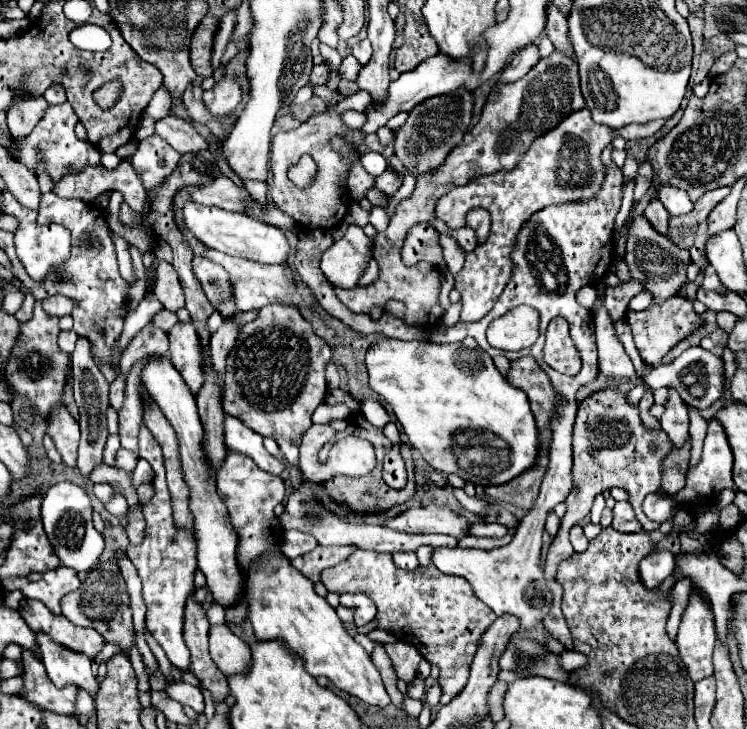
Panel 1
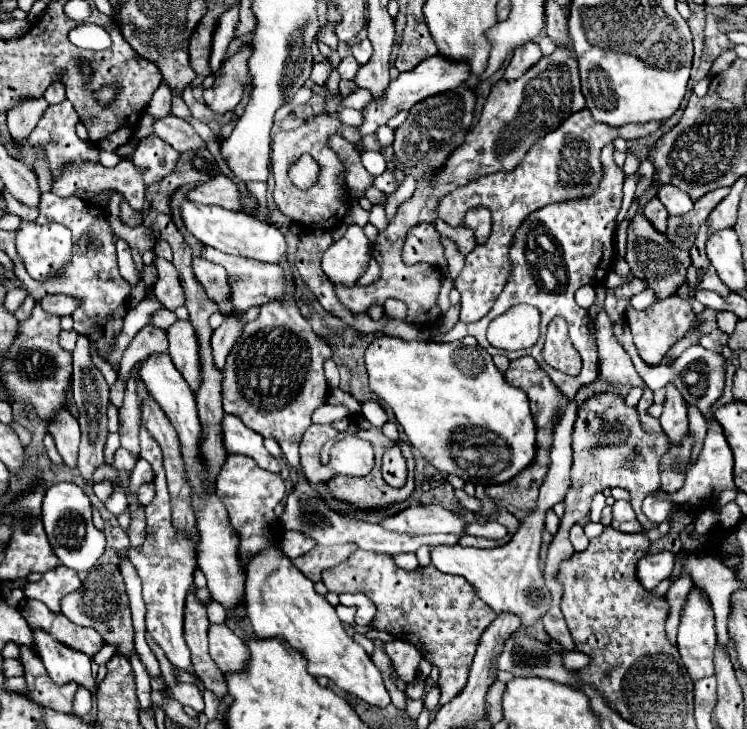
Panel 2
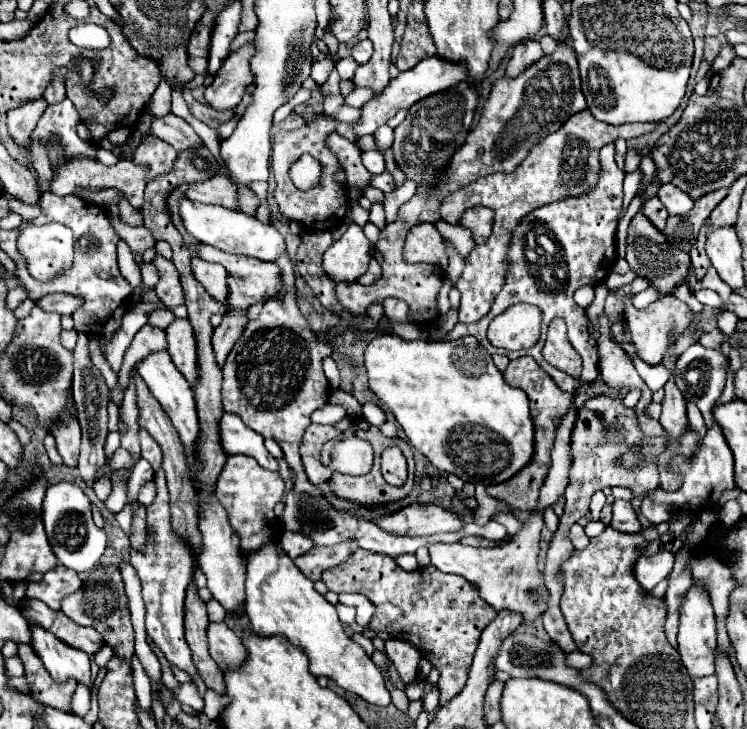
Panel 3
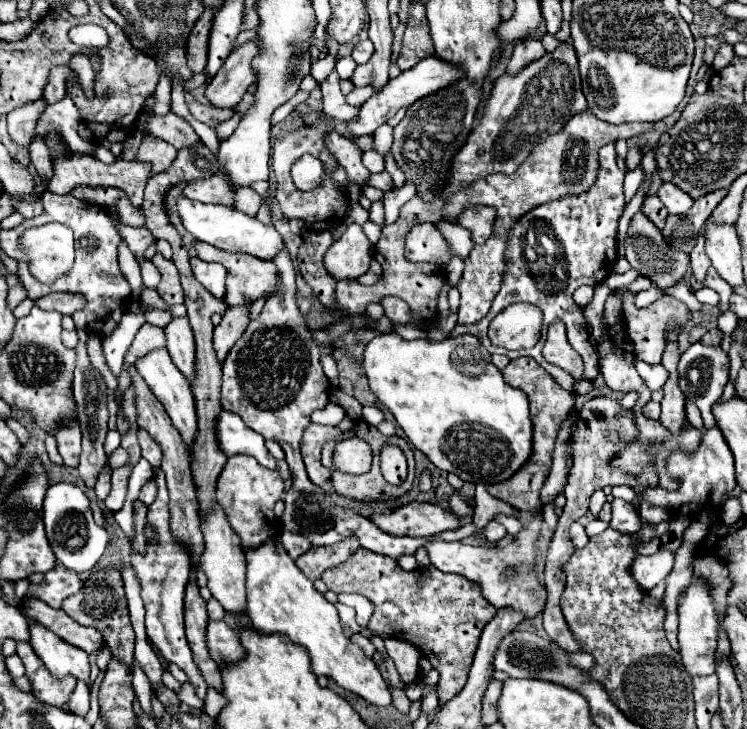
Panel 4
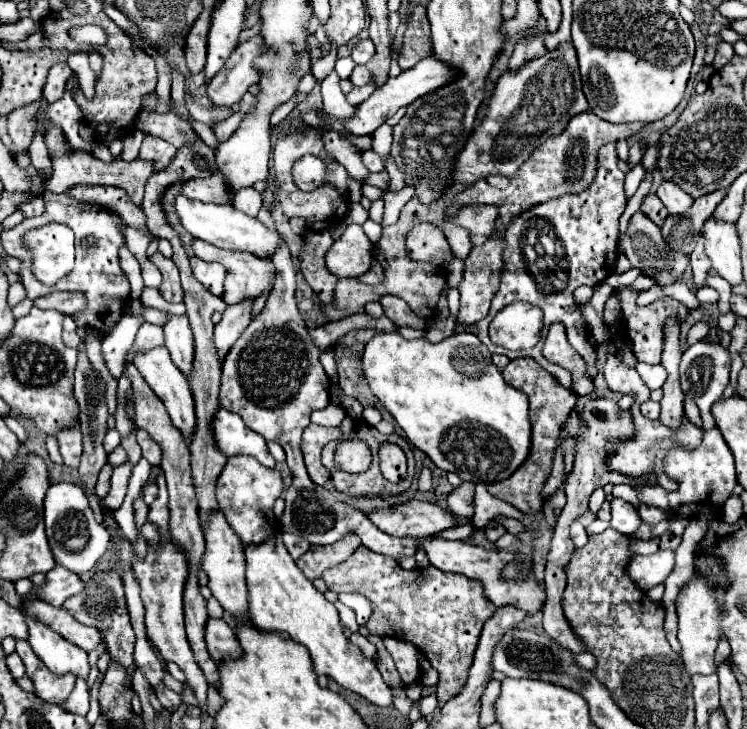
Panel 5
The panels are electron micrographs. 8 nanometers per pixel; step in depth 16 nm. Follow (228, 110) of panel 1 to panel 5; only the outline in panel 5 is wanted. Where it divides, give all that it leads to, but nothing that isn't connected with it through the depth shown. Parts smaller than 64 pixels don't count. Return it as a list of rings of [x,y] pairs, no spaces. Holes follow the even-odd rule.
[[[260,36],[246,40],[232,52],[224,68],[206,86],[206,96],[214,106],[230,108],[238,104],[246,90],[256,84],[256,68],[252,68],[256,56],[260,56]]]

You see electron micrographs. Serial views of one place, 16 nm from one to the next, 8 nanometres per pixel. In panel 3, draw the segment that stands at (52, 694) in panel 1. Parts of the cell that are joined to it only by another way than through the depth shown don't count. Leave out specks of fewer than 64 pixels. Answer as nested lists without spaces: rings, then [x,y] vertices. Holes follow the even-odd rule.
[[[18,644],[18,650],[26,670],[24,676],[30,686],[28,694],[44,706],[56,708],[60,712],[72,712],[70,700],[76,690],[76,684],[72,684],[72,680],[68,680],[68,684],[52,684],[52,678],[48,676],[48,672],[44,672],[44,664],[36,656],[36,652],[32,648],[24,648],[24,644]]]

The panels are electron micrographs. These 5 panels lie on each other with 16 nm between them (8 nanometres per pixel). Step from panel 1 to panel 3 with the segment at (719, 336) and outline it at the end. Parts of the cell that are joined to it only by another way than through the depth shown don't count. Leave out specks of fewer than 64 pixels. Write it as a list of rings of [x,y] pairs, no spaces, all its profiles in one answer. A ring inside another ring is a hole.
[[[712,330],[712,332],[708,332],[708,334],[704,334],[704,338],[700,338],[700,344],[702,346],[706,346],[706,348],[714,348],[714,350],[720,350],[722,348],[722,344],[726,342],[726,334],[722,332],[722,330]]]

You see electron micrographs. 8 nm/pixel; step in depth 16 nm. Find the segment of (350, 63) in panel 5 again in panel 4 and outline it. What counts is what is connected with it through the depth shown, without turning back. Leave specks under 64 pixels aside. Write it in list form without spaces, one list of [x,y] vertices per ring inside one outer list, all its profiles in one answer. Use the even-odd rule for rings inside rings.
[[[348,56],[348,58],[340,58],[340,60],[336,62],[336,70],[338,70],[338,74],[340,74],[342,80],[350,80],[356,66],[358,66],[358,64],[356,64],[350,56]]]

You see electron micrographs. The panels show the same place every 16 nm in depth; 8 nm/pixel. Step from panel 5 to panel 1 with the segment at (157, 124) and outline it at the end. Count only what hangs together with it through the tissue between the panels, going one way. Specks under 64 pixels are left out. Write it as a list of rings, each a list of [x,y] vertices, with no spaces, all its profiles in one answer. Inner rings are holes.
[[[166,116],[156,122],[156,134],[164,136],[164,140],[168,140],[180,154],[196,154],[200,150],[208,150],[208,142],[196,132],[196,128],[174,116]]]

